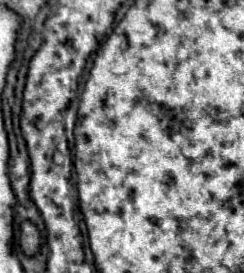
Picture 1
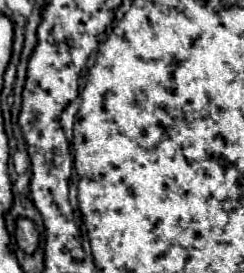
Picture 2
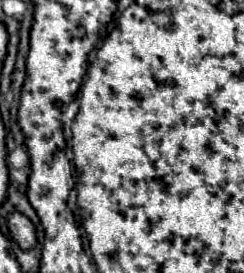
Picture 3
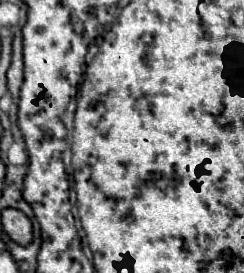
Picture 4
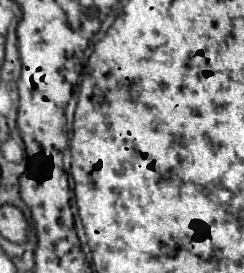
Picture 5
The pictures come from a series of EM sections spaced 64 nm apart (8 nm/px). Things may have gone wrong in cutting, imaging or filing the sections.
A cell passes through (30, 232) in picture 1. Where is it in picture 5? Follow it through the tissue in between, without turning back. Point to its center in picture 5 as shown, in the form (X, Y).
(8, 221)

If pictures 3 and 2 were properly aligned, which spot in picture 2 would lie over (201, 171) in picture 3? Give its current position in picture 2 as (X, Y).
(201, 171)

